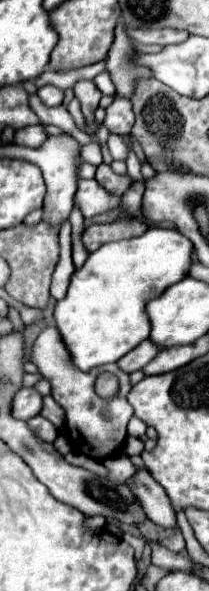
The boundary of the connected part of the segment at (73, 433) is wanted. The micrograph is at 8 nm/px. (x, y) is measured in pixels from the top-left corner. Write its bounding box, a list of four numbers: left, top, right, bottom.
[30,327,132,461]

